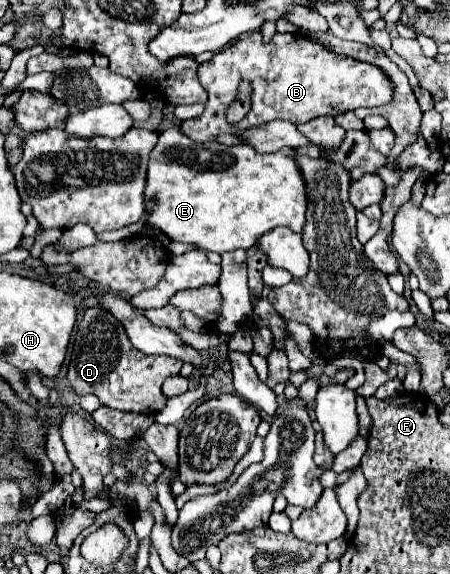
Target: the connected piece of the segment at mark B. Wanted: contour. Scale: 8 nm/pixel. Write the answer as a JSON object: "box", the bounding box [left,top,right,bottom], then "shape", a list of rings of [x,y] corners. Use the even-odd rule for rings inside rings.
{"box":[181,32,393,142],"shape":[[[251,32],[245,38],[235,40],[227,50],[217,52],[209,62],[203,62],[199,66],[197,74],[199,74],[201,86],[209,94],[209,102],[205,106],[205,112],[199,118],[187,120],[181,124],[181,130],[195,142],[211,142],[221,132],[235,134],[243,128],[253,128],[253,126],[259,126],[259,124],[265,124],[265,122],[271,122],[277,118],[289,120],[293,124],[303,124],[317,116],[337,116],[341,112],[355,110],[361,106],[381,106],[381,104],[391,102],[391,96],[393,96],[391,80],[387,80],[387,76],[383,76],[381,68],[375,68],[373,64],[363,64],[349,56],[339,56],[339,54],[323,48],[321,44],[315,44],[313,40],[307,40],[307,36],[301,32],[295,32],[295,34],[275,32],[269,42],[263,42],[261,32]],[[241,80],[249,80],[253,84],[253,96],[251,96],[253,104],[251,104],[249,114],[239,124],[231,126],[225,120],[225,114],[227,114],[227,108],[231,106],[233,98],[237,96],[237,86]]]}

